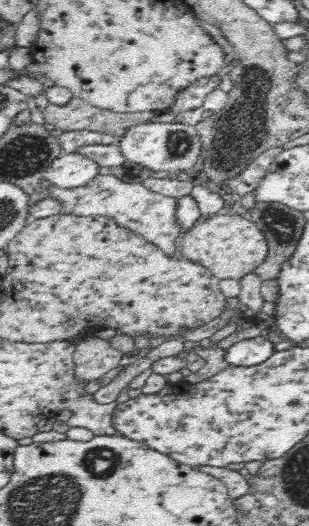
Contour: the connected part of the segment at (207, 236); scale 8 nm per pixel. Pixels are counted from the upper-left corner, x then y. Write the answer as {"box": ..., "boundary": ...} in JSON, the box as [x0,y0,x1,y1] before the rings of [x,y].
{"box":[180,216,268,281],"boundary":[[[212,216],[204,223],[197,223],[180,237],[184,258],[212,272],[218,279],[235,279],[240,281],[264,263],[268,252],[267,242],[254,222],[248,222],[242,216]]]}

